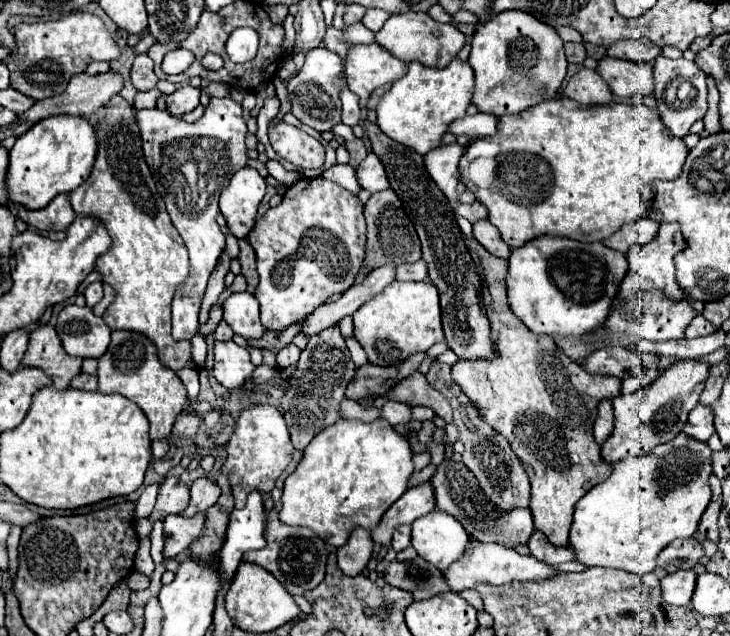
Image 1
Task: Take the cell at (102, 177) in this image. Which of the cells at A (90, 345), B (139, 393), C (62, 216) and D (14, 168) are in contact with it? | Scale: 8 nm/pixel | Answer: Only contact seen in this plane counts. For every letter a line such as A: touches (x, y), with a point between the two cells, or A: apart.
A: touches (105, 322)
B: touches (152, 343)
C: touches (71, 204)
D: touches (94, 160)

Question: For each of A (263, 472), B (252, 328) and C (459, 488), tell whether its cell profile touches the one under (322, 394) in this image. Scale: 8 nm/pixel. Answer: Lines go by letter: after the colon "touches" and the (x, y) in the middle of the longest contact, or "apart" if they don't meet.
A: touches (287, 427)
B: apart
C: apart

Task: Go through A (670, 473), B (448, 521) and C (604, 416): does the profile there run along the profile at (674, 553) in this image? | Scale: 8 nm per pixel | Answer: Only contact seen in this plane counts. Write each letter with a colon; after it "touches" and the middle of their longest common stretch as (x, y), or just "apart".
A: touches (668, 544)
B: apart
C: apart

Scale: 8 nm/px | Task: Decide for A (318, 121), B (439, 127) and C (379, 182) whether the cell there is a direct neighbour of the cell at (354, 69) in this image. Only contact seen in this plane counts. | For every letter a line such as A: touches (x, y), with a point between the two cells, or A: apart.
A: touches (342, 73)
B: touches (402, 76)
C: apart

